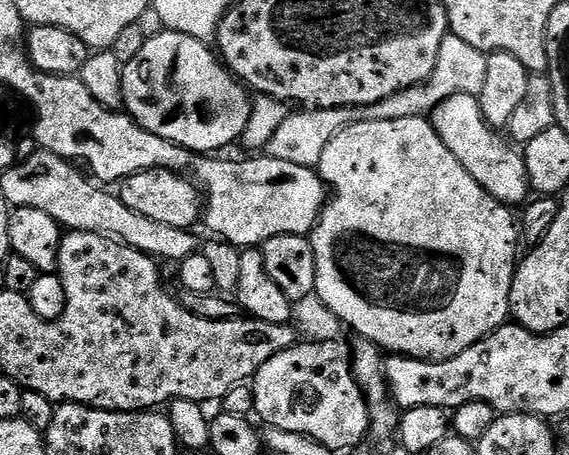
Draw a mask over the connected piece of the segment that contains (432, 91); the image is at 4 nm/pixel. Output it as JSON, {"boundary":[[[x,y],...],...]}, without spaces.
{"boundary":[[[448,32],[445,39],[441,39],[441,51],[437,55],[437,63],[433,67],[433,71],[427,77],[422,85],[414,85],[400,93],[389,95],[389,99],[381,99],[381,103],[373,103],[372,105],[358,105],[352,109],[303,109],[296,117],[291,117],[287,121],[288,102],[274,101],[271,97],[262,95],[254,98],[251,106],[251,114],[249,115],[249,123],[245,127],[241,138],[241,145],[251,149],[247,151],[263,151],[266,156],[273,159],[281,159],[284,163],[297,163],[297,167],[309,167],[315,169],[318,166],[321,155],[325,155],[325,147],[329,147],[331,140],[337,136],[345,127],[356,125],[362,121],[388,121],[389,119],[401,119],[405,115],[408,117],[422,117],[429,115],[439,106],[445,99],[449,99],[453,95],[473,95],[478,97],[481,87],[485,87],[485,67],[487,66],[488,54],[477,51],[477,47],[472,47],[469,43],[464,43],[461,39],[457,39],[457,35]]]}

